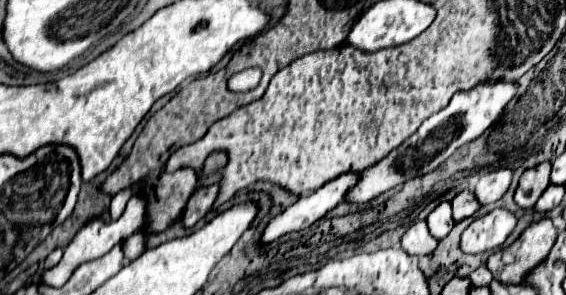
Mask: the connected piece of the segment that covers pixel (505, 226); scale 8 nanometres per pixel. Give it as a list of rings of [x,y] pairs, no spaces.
[[[496,208],[482,218],[476,218],[462,232],[462,250],[466,254],[480,254],[500,248],[516,226],[516,216],[506,208]]]

